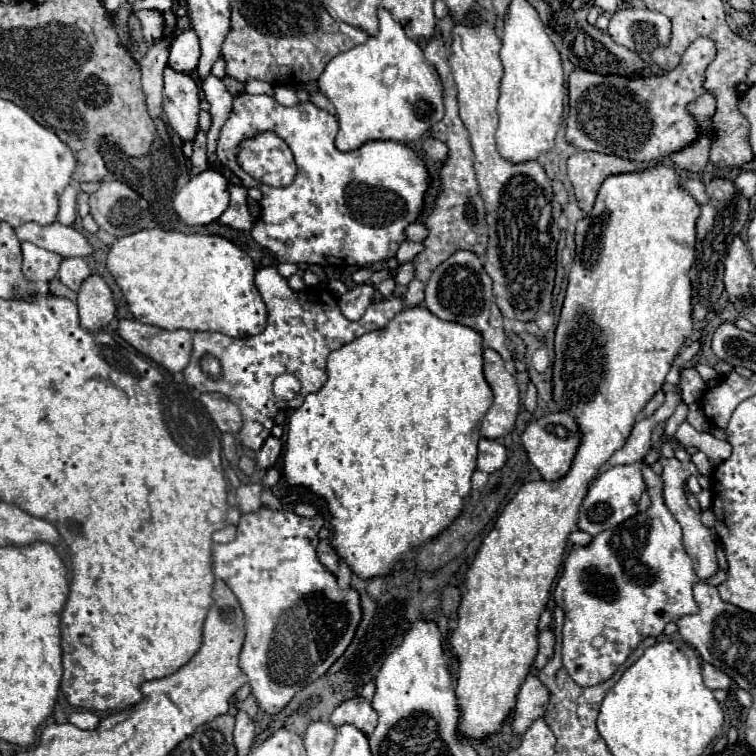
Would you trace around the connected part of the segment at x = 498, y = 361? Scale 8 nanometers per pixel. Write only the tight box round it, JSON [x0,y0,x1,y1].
[480,349,520,439]

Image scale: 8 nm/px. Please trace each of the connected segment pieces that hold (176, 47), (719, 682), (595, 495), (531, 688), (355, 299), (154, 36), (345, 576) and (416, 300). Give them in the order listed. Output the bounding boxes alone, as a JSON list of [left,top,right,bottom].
[[168,29,200,73],[702,663,732,689],[578,463,646,535],[514,675,550,735],[338,285,374,321],[132,9,164,45],[336,559,352,587],[406,279,424,307]]

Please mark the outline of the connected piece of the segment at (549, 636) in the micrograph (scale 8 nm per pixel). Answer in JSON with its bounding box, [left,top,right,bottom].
[534,629,554,669]

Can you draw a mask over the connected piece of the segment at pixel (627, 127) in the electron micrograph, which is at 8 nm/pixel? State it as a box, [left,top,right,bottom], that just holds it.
[568,37,714,163]

